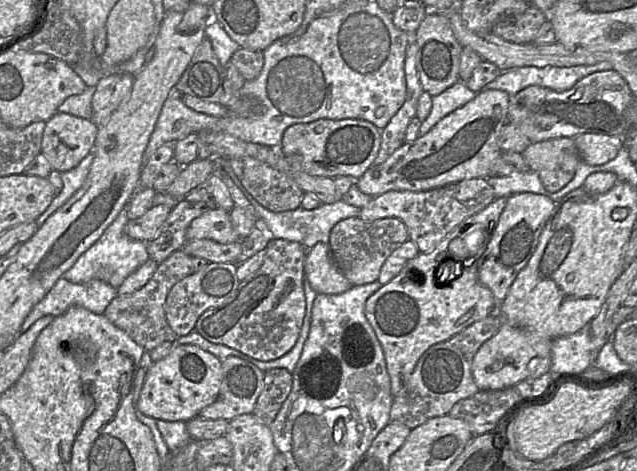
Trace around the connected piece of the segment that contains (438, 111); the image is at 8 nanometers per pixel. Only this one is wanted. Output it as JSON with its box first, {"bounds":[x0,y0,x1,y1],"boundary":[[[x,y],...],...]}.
{"bounds":[418,80,476,137],"boundary":[[[459,80],[442,93],[432,96],[430,114],[422,122],[418,137],[425,135],[442,118],[474,99],[476,95],[476,92]]]}

